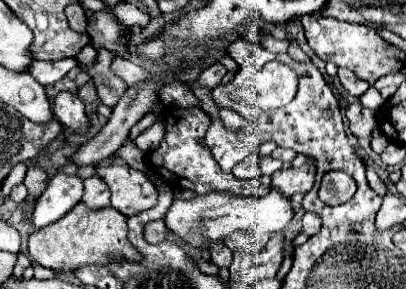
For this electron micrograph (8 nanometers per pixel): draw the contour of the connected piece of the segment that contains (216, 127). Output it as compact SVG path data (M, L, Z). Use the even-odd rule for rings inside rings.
M213 118L205 142L211 148L211 154L219 162L221 170L231 172L235 164L243 162L251 152L257 150L261 138L249 128L243 128L239 132L229 132L219 118Z

